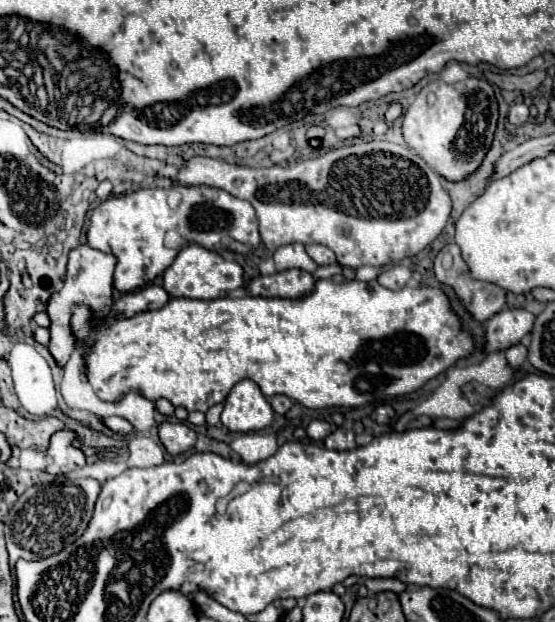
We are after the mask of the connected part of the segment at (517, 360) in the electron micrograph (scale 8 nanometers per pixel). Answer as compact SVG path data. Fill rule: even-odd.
M514 344L514 346L506 348L504 354L506 354L508 364L514 366L514 368L516 368L516 366L522 366L522 362L526 360L526 348L524 348L522 344Z

